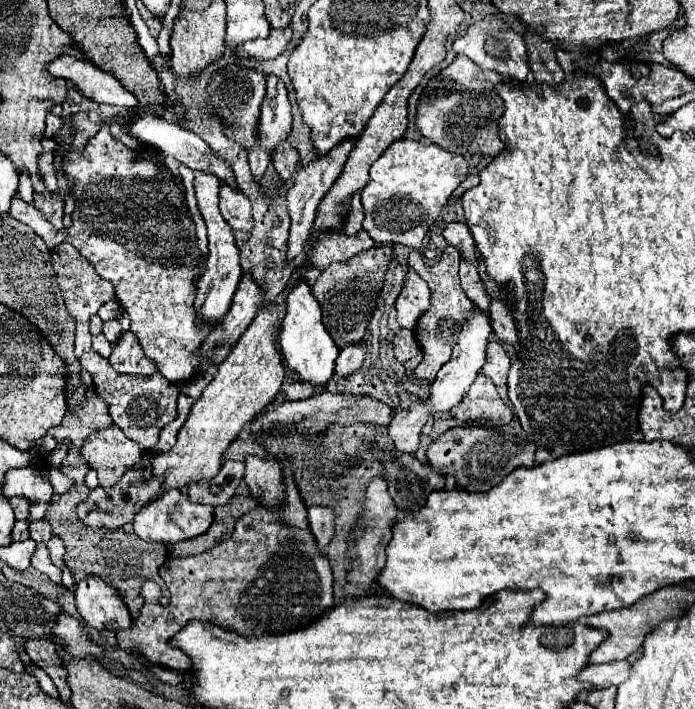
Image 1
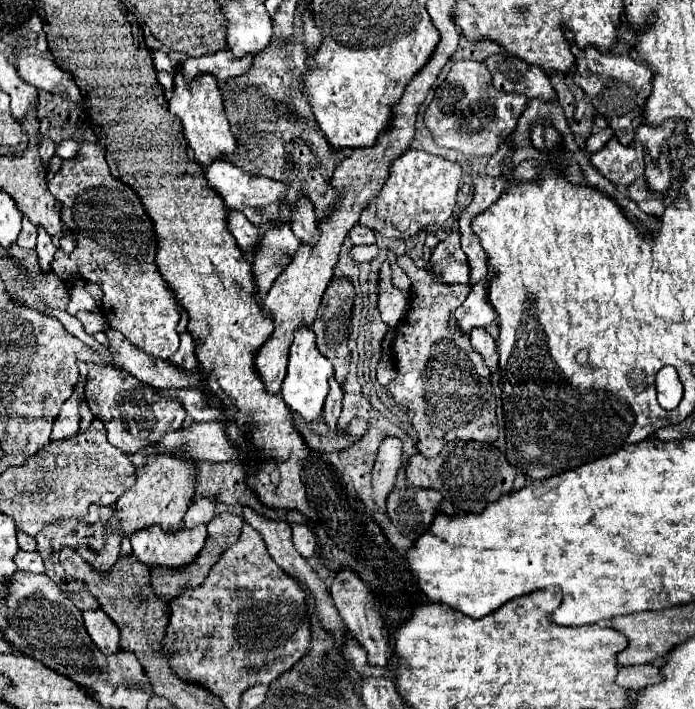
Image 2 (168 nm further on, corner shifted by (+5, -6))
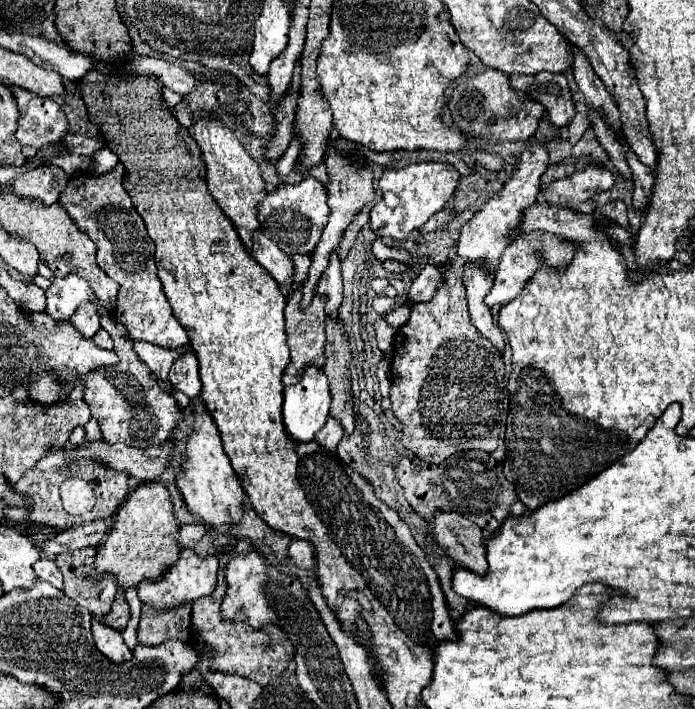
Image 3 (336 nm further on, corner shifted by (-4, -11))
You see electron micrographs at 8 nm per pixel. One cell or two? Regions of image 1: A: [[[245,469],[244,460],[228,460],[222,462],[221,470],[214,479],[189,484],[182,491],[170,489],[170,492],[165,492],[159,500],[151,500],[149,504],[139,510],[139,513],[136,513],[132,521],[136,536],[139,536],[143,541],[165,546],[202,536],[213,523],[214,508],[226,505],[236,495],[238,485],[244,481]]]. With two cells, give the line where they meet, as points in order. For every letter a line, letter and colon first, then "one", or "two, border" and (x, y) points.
A: two, border (185, 489), (186, 495), (193, 502), (208, 504), (213, 508)

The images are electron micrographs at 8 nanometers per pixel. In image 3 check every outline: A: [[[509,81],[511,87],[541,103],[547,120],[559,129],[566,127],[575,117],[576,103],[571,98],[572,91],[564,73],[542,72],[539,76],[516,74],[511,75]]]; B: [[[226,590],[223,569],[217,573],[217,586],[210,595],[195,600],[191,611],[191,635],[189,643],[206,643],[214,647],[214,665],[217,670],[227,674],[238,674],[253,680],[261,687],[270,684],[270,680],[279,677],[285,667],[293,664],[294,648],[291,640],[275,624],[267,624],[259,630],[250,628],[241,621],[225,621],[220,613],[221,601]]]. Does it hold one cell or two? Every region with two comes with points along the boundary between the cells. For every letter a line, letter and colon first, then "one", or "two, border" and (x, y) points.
A: one
B: one

